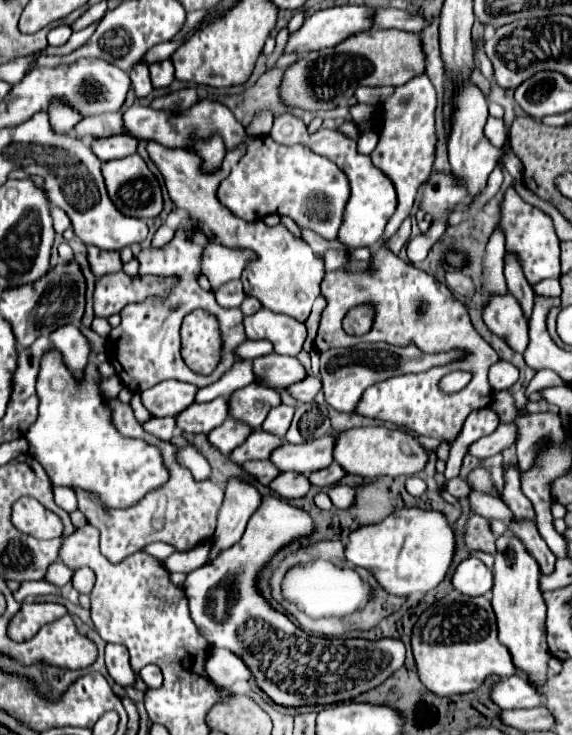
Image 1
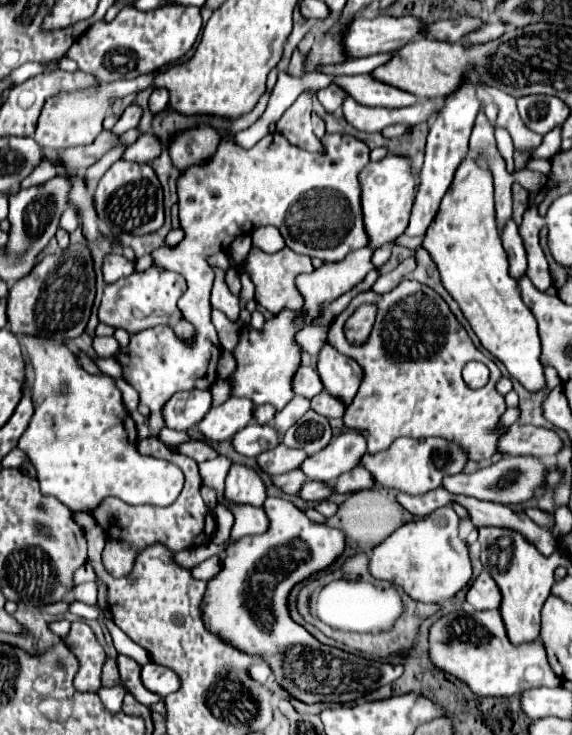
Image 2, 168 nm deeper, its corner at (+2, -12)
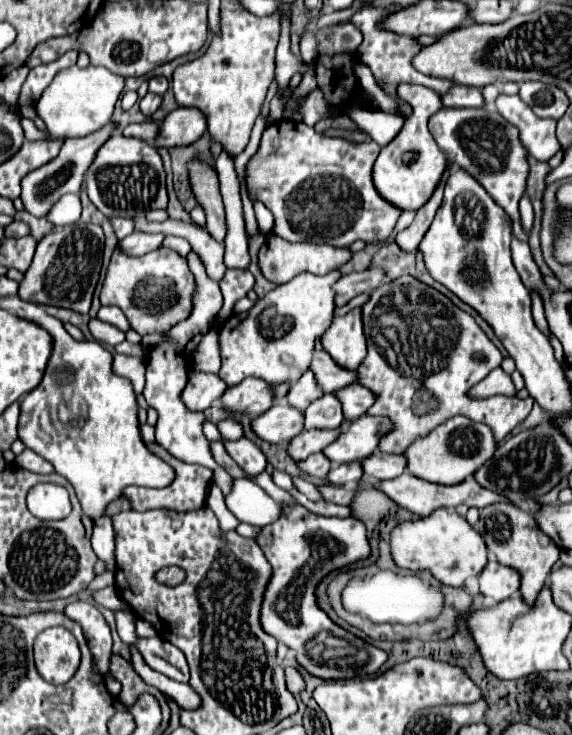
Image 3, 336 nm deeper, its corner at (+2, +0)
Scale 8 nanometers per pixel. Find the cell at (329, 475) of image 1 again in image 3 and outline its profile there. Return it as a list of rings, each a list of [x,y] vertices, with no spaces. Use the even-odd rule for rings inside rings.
[[[373,452],[361,462],[361,466],[367,480],[389,480],[405,472],[405,458],[401,454]]]

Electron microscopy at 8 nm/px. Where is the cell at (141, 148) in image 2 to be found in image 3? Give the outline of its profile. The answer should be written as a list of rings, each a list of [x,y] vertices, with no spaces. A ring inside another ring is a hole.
[[[177,108],[171,114],[167,114],[167,118],[159,124],[155,146],[171,148],[191,144],[203,134],[205,128],[205,116],[201,116],[197,108]]]

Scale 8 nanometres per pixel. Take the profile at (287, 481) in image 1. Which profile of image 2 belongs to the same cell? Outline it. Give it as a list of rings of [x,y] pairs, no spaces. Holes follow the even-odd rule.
[[[309,480],[303,490],[299,492],[299,496],[307,502],[321,502],[325,498],[329,498],[333,494],[333,488],[325,482],[315,482],[315,480]]]

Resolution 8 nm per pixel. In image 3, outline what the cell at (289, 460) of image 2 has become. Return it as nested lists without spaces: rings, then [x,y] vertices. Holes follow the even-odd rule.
[[[341,428],[333,432],[321,432],[321,430],[303,430],[301,436],[295,436],[287,444],[287,454],[293,460],[305,460],[309,454],[321,452],[327,444],[331,444],[339,436]]]

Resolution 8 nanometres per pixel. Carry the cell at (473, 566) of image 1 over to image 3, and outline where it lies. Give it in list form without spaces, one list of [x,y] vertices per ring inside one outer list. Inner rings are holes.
[[[489,556],[487,566],[479,574],[479,584],[481,584],[483,596],[489,596],[489,598],[501,602],[517,592],[519,576],[515,570],[501,566],[493,556]]]

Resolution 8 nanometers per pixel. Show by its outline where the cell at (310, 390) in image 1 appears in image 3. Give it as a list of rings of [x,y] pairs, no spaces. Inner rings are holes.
[[[347,384],[345,388],[337,390],[335,396],[343,406],[345,418],[349,418],[349,420],[357,420],[373,404],[373,394],[361,384]]]

